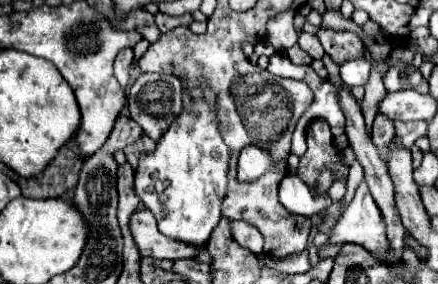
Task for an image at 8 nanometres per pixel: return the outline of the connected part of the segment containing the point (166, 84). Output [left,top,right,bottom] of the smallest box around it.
[128,72,182,142]

